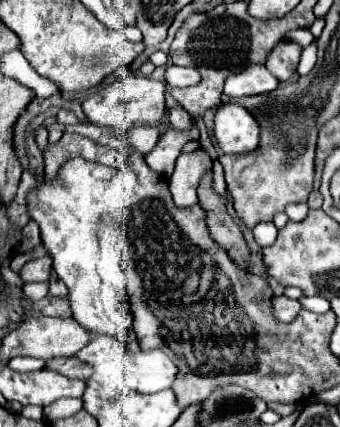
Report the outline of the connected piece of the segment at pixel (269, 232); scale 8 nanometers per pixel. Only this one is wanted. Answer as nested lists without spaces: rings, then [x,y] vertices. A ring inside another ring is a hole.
[[[262,222],[262,224],[258,224],[252,232],[254,232],[254,240],[256,240],[258,246],[262,246],[262,248],[272,246],[274,240],[276,240],[276,234],[278,234],[278,230],[276,230],[276,226],[274,226],[272,222]]]

